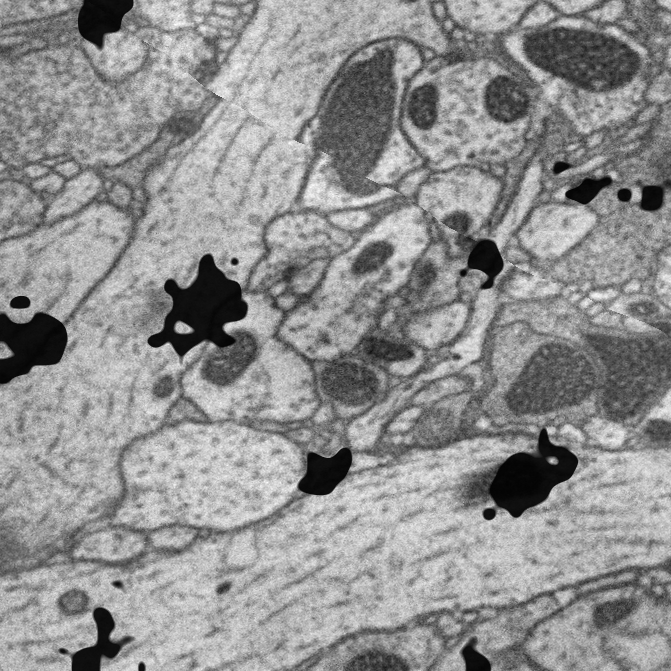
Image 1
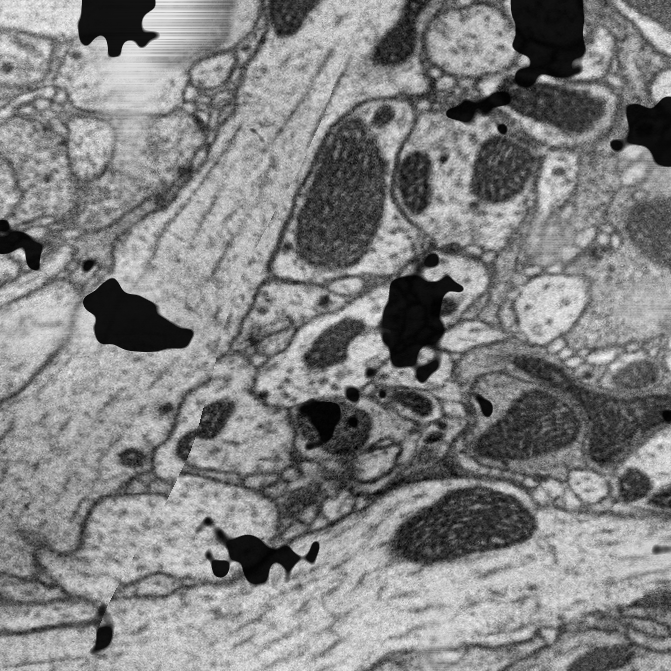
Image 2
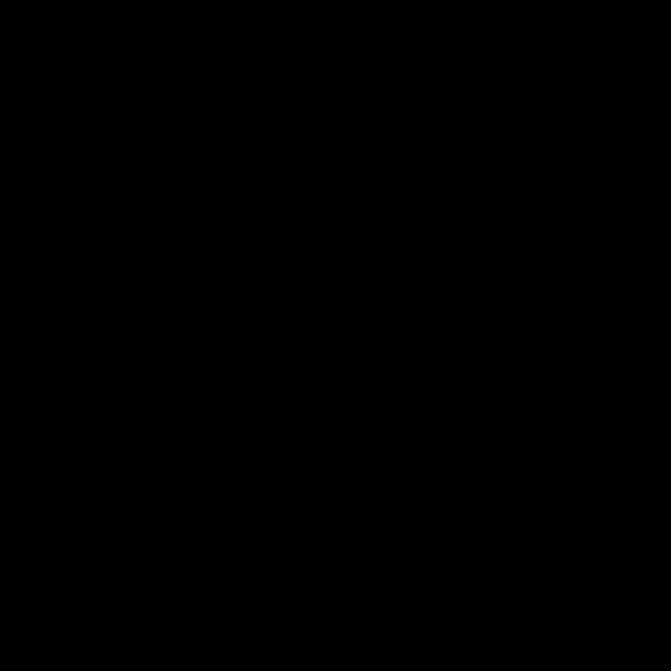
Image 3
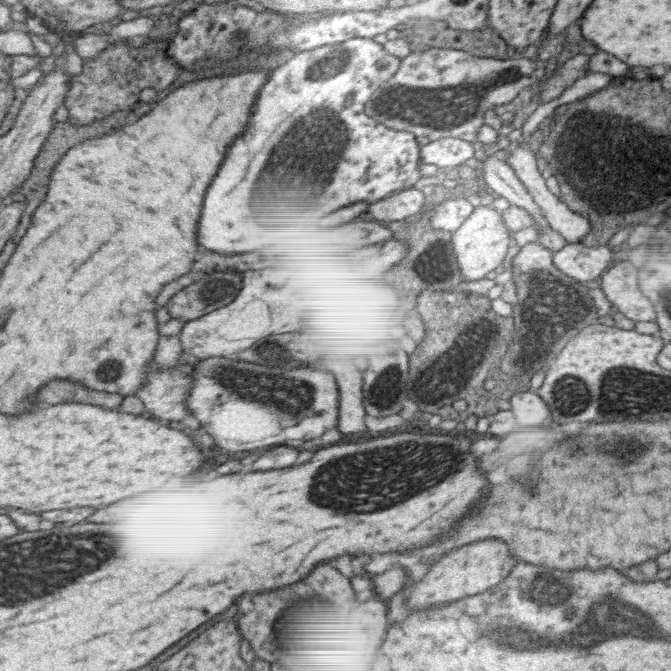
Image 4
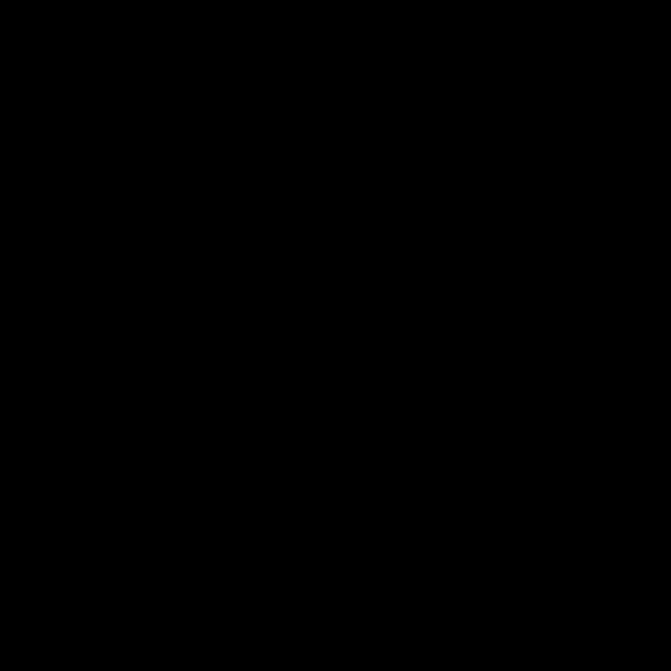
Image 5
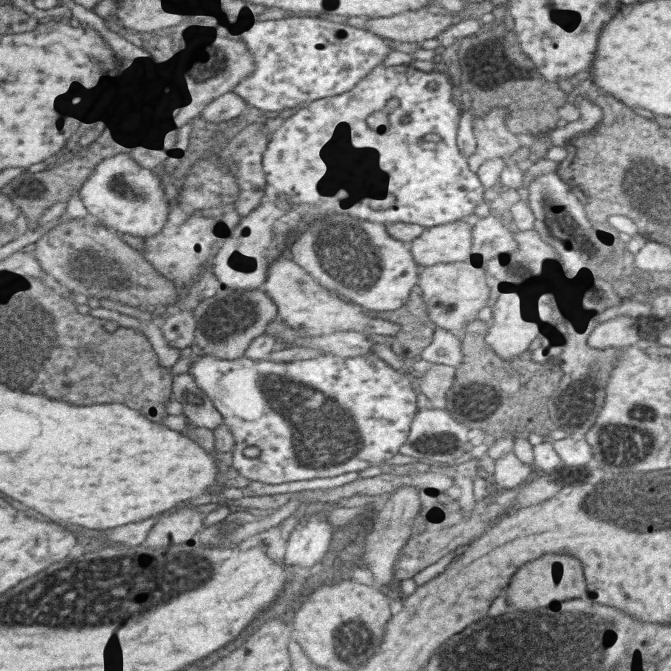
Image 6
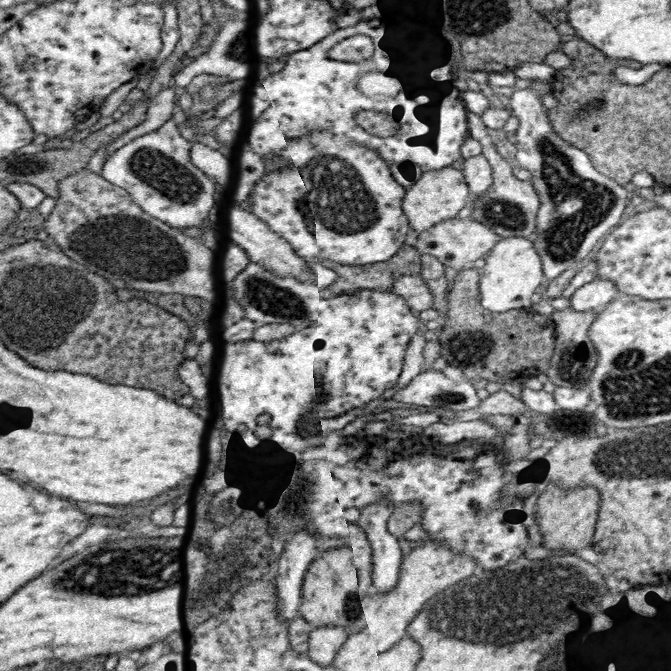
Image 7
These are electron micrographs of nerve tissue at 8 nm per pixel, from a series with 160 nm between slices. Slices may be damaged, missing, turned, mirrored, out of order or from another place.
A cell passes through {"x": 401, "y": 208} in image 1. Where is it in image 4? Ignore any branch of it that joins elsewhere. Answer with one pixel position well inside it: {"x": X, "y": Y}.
{"x": 276, "y": 301}

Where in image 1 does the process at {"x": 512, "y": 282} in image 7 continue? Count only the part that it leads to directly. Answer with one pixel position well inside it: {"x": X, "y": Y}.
{"x": 552, "y": 230}

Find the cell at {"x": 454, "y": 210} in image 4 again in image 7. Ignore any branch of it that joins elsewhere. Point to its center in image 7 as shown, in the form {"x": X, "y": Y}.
{"x": 478, "y": 175}

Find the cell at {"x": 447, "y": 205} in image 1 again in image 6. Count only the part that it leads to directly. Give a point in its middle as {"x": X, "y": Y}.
{"x": 447, "y": 243}

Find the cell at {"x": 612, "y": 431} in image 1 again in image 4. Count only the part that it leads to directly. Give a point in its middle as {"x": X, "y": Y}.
{"x": 530, "y": 411}

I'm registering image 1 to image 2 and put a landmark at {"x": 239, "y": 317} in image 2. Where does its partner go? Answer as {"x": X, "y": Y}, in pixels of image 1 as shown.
{"x": 253, "y": 263}

